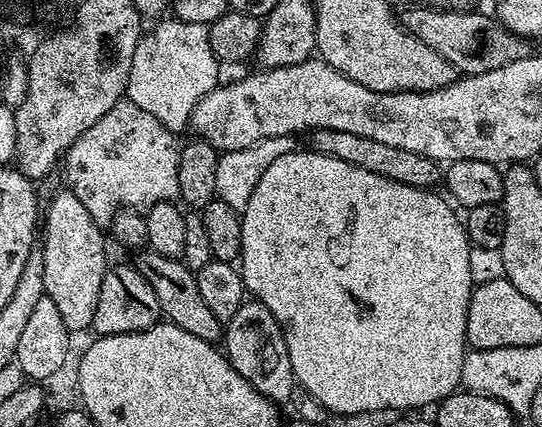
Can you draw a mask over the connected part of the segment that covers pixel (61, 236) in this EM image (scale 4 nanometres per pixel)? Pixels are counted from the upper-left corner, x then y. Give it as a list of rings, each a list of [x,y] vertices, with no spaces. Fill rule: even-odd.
[[[64,191],[64,193],[57,193],[49,201],[49,210],[44,210],[43,213],[43,237],[45,233],[45,242],[39,245],[41,254],[43,255],[43,287],[45,288],[45,296],[49,297],[55,302],[55,307],[59,310],[59,315],[63,319],[65,326],[69,328],[70,334],[77,335],[80,329],[88,330],[93,324],[95,319],[95,303],[99,303],[99,287],[103,287],[103,275],[107,268],[107,260],[105,261],[105,241],[101,238],[103,233],[102,226],[93,221],[91,215],[88,213],[86,207],[76,198],[76,195],[70,191]]]

